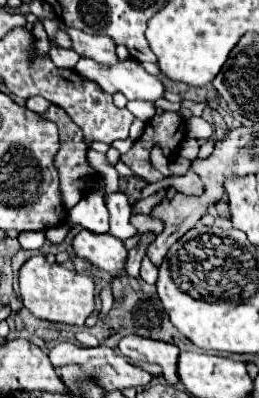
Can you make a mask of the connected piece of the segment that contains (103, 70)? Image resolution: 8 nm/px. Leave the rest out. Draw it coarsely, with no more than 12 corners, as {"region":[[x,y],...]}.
{"region":[[80,58],[74,70],[102,92],[156,102],[162,82],[134,60]]}

